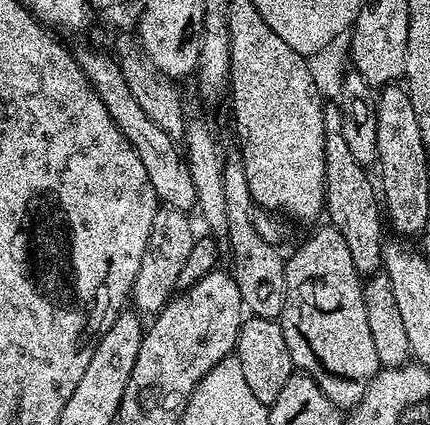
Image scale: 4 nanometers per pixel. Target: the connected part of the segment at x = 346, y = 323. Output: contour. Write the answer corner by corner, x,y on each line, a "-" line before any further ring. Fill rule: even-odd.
331,225
323,226
284,260
286,305
278,322
290,351
293,368
310,376
336,407
351,409
359,403
368,384
382,368
378,361
378,349
374,349
374,341
370,337
370,325
366,321
362,276
354,269
354,260
350,257
350,249
346,247
342,233

